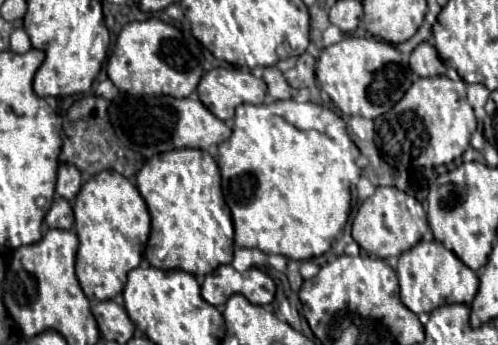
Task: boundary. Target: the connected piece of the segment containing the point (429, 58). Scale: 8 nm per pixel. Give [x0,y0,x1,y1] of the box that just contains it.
[410,43,446,77]

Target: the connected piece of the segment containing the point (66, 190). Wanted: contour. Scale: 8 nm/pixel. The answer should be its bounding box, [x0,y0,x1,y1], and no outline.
[56,165,82,201]

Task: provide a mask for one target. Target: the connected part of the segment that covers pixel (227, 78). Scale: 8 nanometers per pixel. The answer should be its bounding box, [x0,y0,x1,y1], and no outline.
[198,67,266,121]

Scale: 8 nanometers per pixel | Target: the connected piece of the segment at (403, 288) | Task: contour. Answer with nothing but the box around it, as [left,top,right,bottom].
[396,241,478,315]

